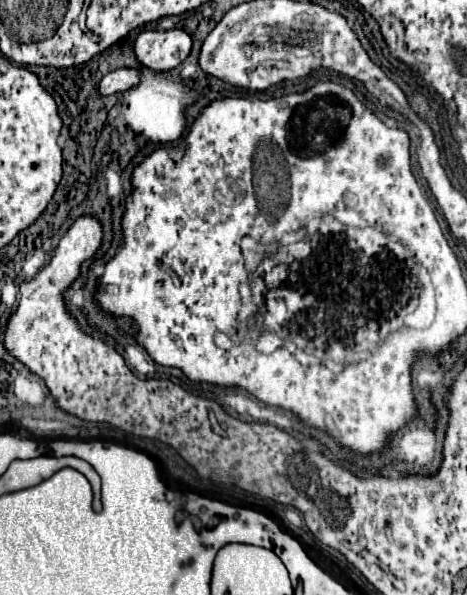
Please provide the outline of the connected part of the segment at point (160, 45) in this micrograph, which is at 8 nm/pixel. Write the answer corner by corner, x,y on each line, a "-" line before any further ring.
181,29
143,31
135,39
133,49
141,67
165,73
187,59
191,51
191,37

